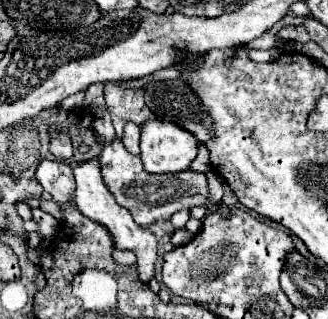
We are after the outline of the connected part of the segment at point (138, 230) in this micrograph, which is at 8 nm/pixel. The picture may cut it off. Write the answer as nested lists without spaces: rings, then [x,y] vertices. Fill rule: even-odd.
[[[87,160],[83,164],[79,164],[75,170],[75,180],[77,180],[77,192],[75,192],[75,206],[79,208],[79,212],[83,216],[87,216],[89,220],[101,224],[113,238],[113,246],[117,250],[131,250],[137,256],[135,268],[139,274],[139,282],[149,284],[149,280],[155,274],[155,260],[157,260],[157,238],[149,232],[149,228],[137,226],[135,220],[131,218],[129,210],[117,206],[111,198],[111,192],[107,190],[107,186],[103,186],[103,178],[99,174],[99,162],[97,160]]]

